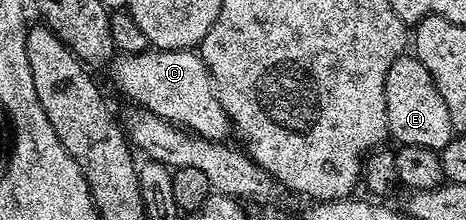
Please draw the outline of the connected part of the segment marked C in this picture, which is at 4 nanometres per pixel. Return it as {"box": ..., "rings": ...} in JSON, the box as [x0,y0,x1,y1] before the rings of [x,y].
{"box":[111,49,231,142],"rings":[[[158,49],[148,52],[118,56],[111,65],[114,83],[134,101],[134,106],[151,111],[196,137],[224,142],[225,136],[231,133],[229,117],[213,90],[213,76],[200,56],[192,49]]]}

